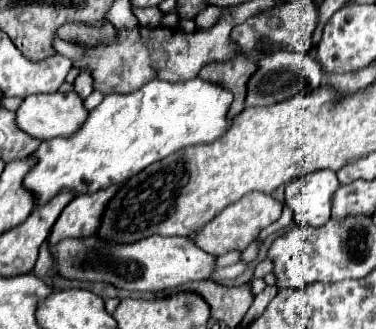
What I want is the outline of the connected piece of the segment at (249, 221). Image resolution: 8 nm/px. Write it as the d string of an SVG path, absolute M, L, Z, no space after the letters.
M248 192L244 198L240 198L238 202L226 206L216 218L212 218L196 236L196 244L214 254L214 256L222 256L228 250L244 250L266 226L270 226L272 222L276 222L282 214L282 202L278 202L276 198L272 198L270 194L262 194L262 192Z

